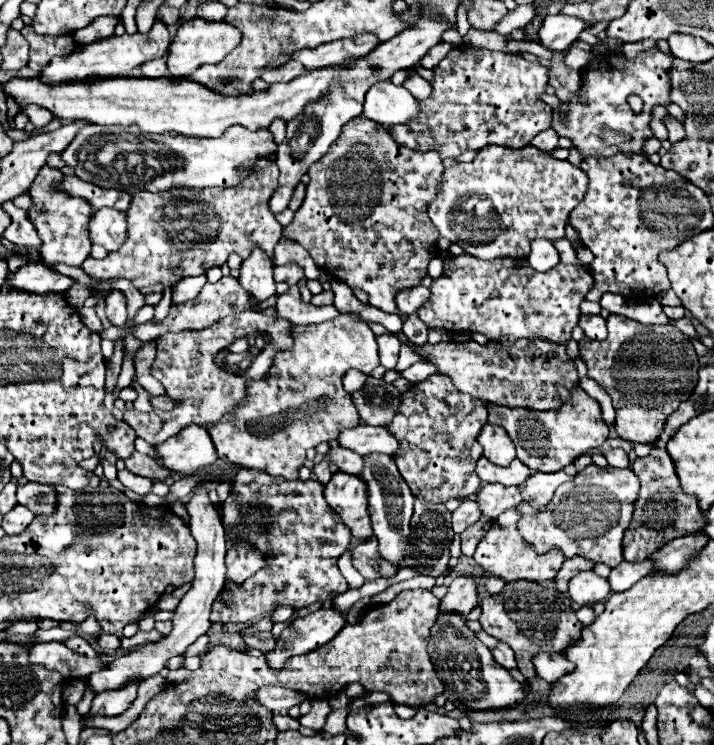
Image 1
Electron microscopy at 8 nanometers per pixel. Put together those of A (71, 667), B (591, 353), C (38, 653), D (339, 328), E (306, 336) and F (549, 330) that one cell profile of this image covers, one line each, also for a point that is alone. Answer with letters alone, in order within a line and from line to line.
A C
B
D E
F

